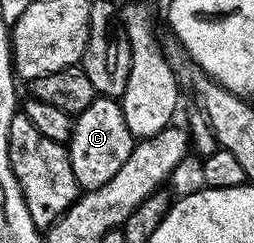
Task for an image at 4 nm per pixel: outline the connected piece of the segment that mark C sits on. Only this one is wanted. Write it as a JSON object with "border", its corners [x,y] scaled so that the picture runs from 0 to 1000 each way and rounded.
{"border":[[[386,395],[358,420],[358,436],[343,436],[343,453],[299,465],[287,547],[264,605],[307,778],[386,774],[437,749],[437,733],[453,733],[453,712],[469,704],[469,683],[484,683],[484,667],[500,667],[500,650],[524,630],[528,588],[528,560],[500,527],[488,461],[457,407]]]}

